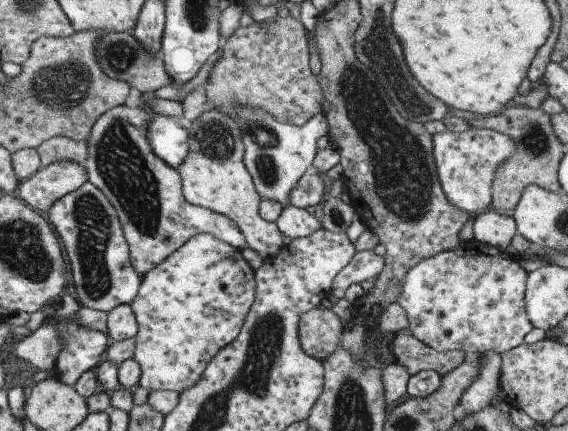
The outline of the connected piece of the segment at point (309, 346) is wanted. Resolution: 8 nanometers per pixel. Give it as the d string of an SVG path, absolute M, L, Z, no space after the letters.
M319 306L310 309L299 318L297 333L301 349L310 358L323 362L340 342L345 327L332 309Z

